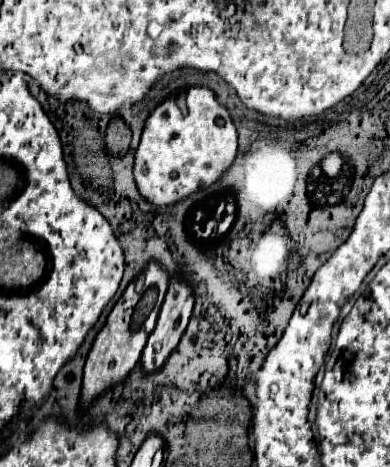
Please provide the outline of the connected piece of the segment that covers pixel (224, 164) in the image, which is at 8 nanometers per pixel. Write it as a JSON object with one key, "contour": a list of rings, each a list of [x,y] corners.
{"contour":[[[190,88],[186,94],[186,110],[180,110],[174,98],[162,102],[146,120],[144,134],[140,146],[136,150],[136,164],[134,164],[134,180],[138,192],[154,206],[172,206],[180,200],[188,198],[200,188],[200,182],[206,186],[218,184],[224,174],[230,170],[238,150],[238,134],[232,124],[228,110],[216,100],[214,92],[208,88]]]}

